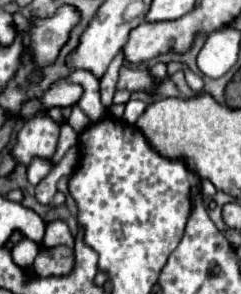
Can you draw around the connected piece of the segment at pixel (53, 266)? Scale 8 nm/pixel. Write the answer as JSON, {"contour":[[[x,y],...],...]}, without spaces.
{"contour":[[[55,246],[49,252],[37,254],[33,262],[33,270],[41,278],[49,276],[65,276],[73,268],[73,252],[67,246]]]}

